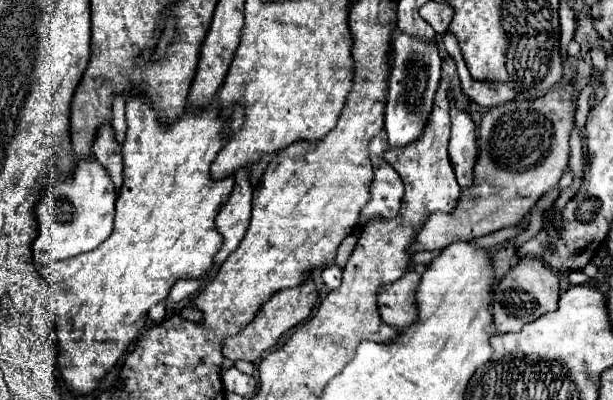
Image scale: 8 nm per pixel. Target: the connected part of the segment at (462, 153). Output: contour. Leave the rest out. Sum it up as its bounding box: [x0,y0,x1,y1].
[448,105,476,189]

